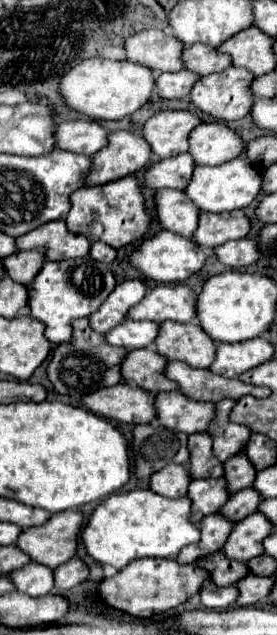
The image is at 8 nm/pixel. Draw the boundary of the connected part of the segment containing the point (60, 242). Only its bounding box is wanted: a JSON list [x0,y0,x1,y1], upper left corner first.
[16,220,90,260]

